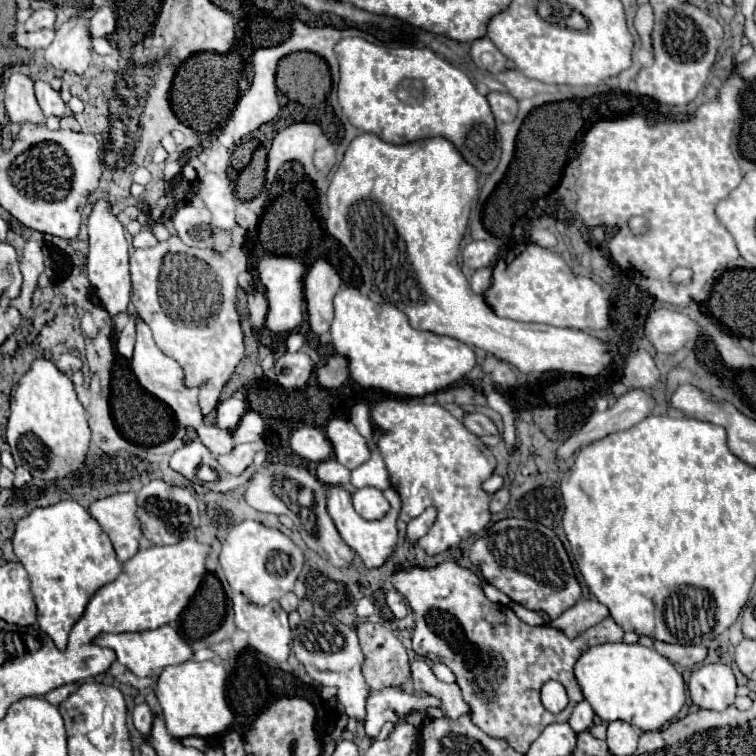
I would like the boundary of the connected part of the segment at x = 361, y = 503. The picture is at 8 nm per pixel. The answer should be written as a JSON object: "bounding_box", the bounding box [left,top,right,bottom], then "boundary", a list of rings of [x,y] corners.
{"bounding_box":[353,487,389,521],"boundary":[[[375,487],[357,489],[357,491],[353,493],[353,505],[355,505],[355,511],[357,511],[363,519],[369,519],[369,521],[381,519],[381,517],[389,511],[389,503],[387,503],[387,499],[383,497],[383,491],[379,491],[379,489],[375,489]]]}

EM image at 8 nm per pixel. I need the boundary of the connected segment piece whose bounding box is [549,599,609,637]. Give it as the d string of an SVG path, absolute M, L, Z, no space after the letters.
M581 599L571 609L567 609L561 617L553 619L549 625L563 631L567 637L577 637L591 625L609 617L609 609L595 599Z

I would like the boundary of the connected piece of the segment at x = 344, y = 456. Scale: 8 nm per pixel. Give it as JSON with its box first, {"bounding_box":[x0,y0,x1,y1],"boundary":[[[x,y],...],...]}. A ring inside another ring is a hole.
{"bounding_box":[327,419,371,469],"boundary":[[[331,419],[327,425],[327,437],[333,443],[335,459],[347,467],[347,469],[357,469],[365,461],[369,461],[371,453],[367,449],[365,437],[359,435],[355,425],[347,419]]]}

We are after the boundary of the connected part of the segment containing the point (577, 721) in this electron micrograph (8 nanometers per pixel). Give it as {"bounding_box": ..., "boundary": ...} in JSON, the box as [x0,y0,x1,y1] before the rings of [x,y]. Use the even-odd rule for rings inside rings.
{"bounding_box":[569,701,595,733],"boundary":[[[581,701],[573,713],[571,713],[571,719],[569,719],[569,725],[573,727],[575,733],[581,733],[581,731],[587,731],[595,721],[595,711],[591,709],[591,705],[587,701]]]}

